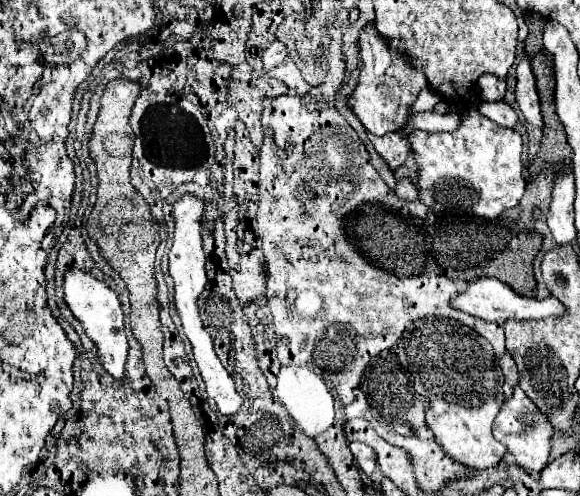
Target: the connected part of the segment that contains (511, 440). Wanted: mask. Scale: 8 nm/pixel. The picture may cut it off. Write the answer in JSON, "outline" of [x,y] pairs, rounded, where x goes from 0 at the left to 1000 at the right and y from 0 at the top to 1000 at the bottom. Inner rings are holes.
{"outline":[[[886,780],[886,796],[866,817],[852,849],[852,881],[876,901],[876,909],[886,917],[890,938],[900,942],[907,954],[928,958],[945,938],[955,861],[952,853],[945,853],[945,841],[931,833],[931,825],[907,800],[907,792],[897,780]]]}

